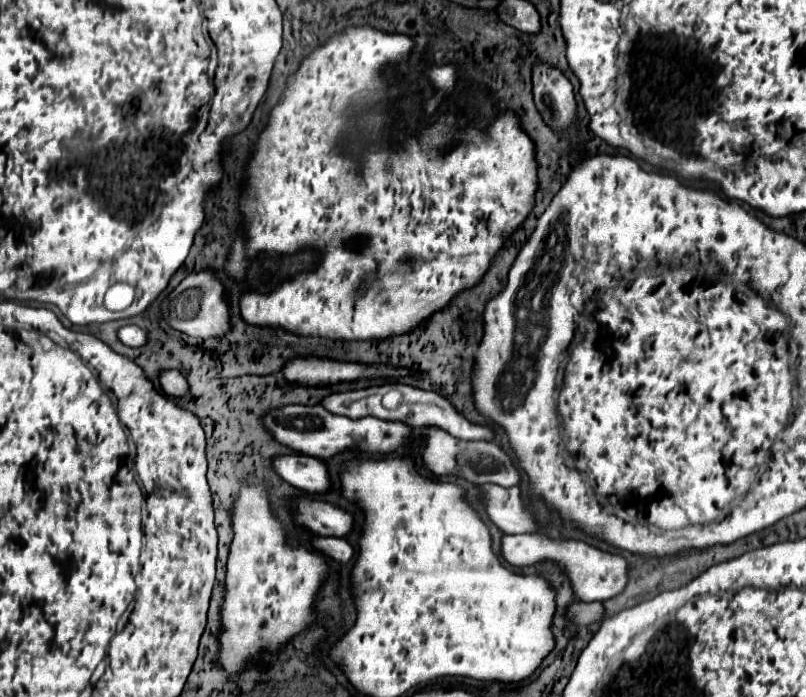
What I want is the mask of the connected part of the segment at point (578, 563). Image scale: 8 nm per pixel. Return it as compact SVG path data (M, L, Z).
M504 535L502 537L502 555L508 563L516 567L536 565L540 561L556 561L562 569L566 569L574 593L580 601L608 601L624 591L628 583L628 561L622 555L600 551L584 541L576 539L550 539L546 535Z

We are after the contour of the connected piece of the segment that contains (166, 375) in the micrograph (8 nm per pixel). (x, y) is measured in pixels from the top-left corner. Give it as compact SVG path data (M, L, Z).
M176 369L160 371L160 373L158 373L158 381L160 381L162 391L168 393L168 395L180 397L180 395L188 393L188 383L186 383L186 379L182 377L182 373L176 371Z

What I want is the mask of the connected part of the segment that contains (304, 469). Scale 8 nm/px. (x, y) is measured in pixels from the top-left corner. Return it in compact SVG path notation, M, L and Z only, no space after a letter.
M280 455L272 461L274 471L292 487L308 493L324 493L330 487L326 465L310 455Z

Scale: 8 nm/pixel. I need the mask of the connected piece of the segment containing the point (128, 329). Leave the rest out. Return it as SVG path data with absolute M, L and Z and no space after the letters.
M126 325L118 329L118 339L128 347L142 347L146 343L146 333L136 325Z

